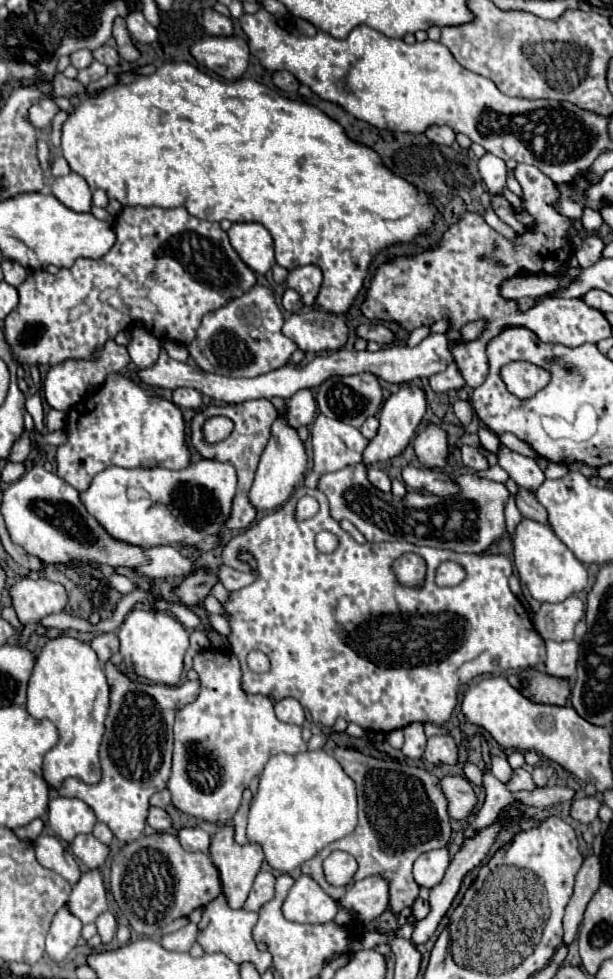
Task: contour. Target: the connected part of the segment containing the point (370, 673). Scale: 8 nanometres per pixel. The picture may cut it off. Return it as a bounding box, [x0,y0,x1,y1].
[222,487,546,733]

